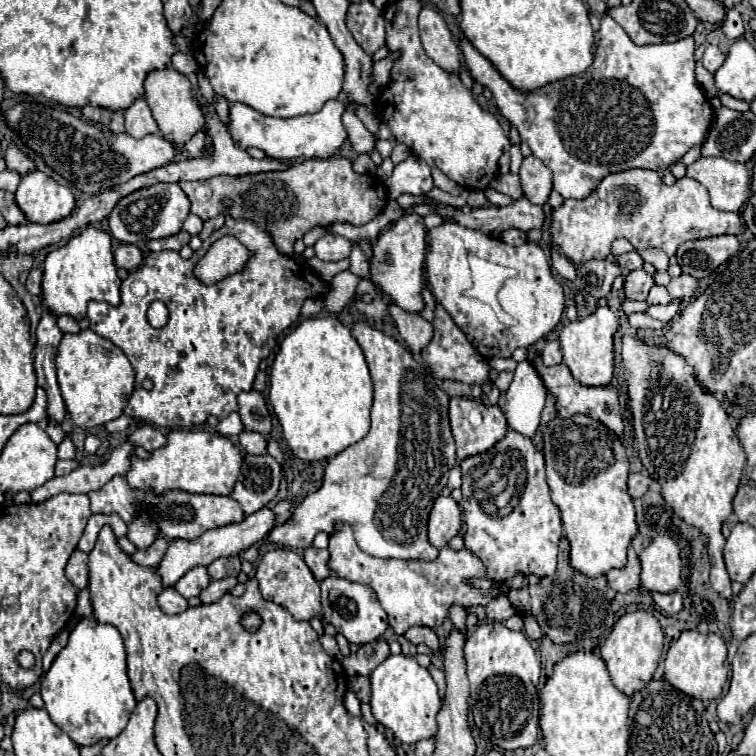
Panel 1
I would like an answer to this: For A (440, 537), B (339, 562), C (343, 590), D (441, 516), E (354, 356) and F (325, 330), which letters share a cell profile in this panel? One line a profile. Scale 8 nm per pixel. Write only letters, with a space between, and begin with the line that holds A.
A D
B
C
E F

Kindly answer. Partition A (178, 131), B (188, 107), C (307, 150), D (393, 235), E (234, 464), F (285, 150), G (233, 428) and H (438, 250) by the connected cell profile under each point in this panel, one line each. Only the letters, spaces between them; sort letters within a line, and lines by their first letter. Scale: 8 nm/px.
A B
C F
D
E
G
H

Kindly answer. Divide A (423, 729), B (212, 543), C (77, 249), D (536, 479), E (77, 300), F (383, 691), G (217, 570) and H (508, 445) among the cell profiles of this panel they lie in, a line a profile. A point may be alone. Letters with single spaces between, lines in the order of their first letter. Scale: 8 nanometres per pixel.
A F
B
C E
D H
G

